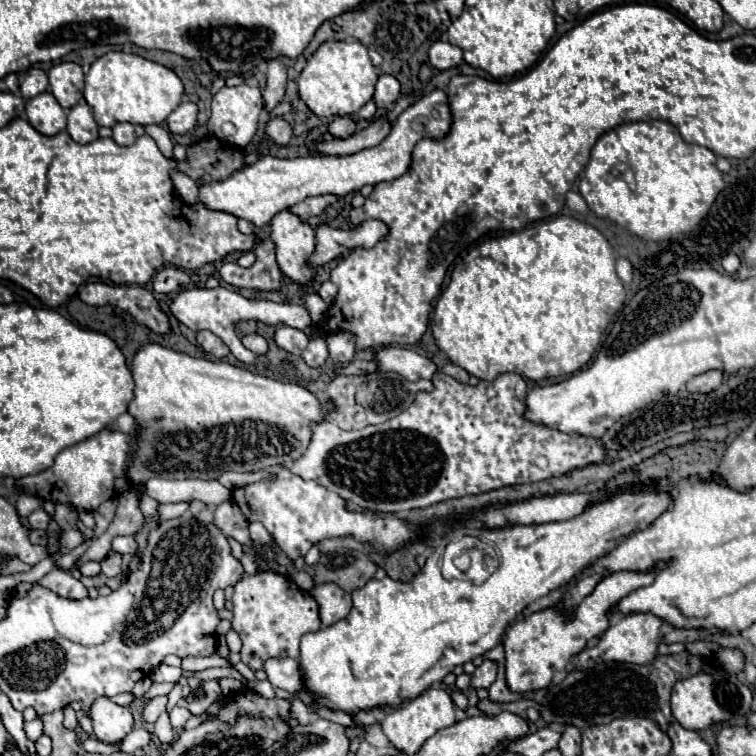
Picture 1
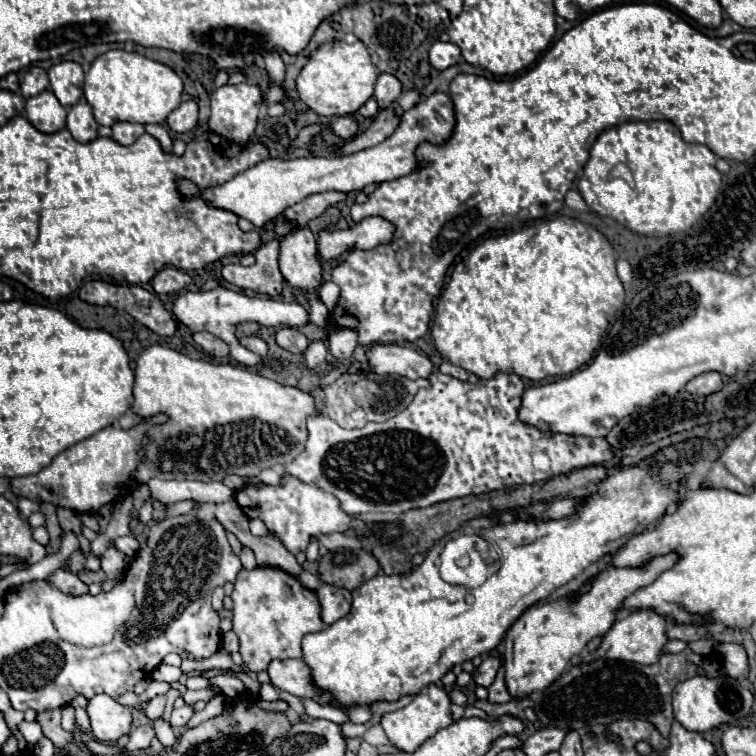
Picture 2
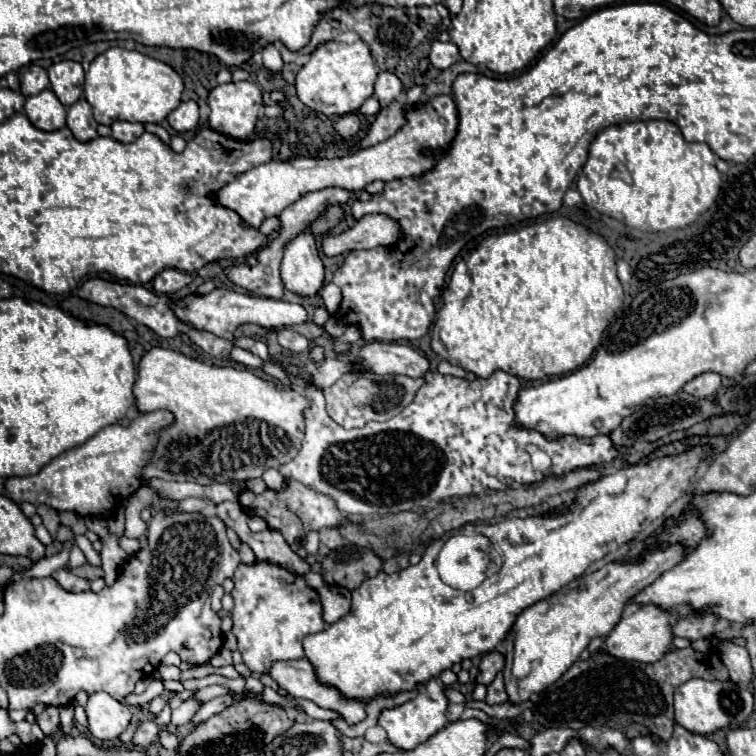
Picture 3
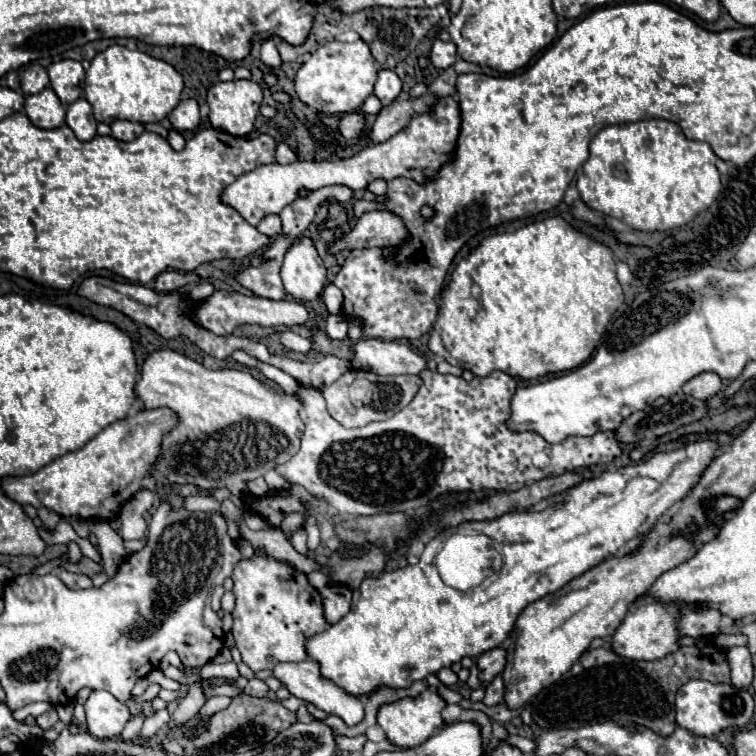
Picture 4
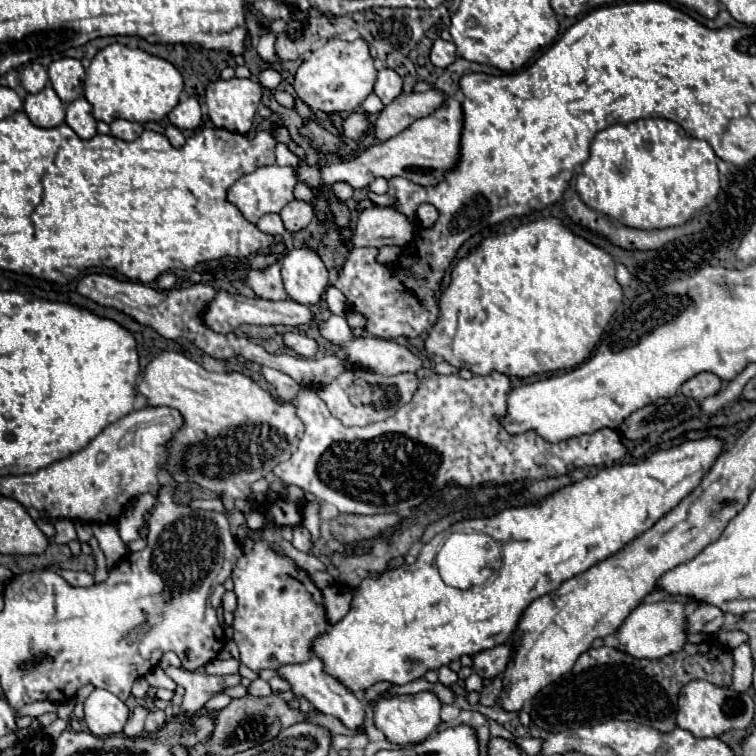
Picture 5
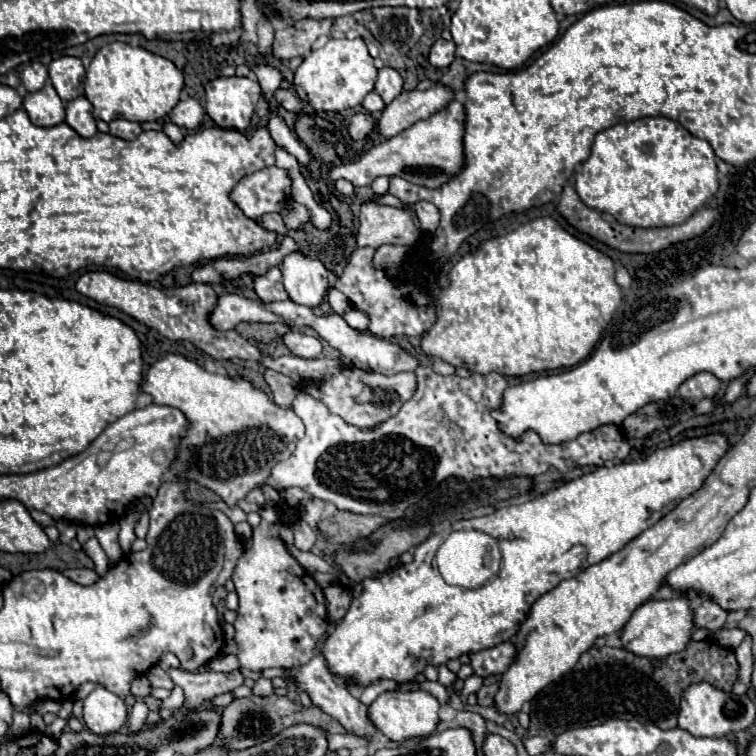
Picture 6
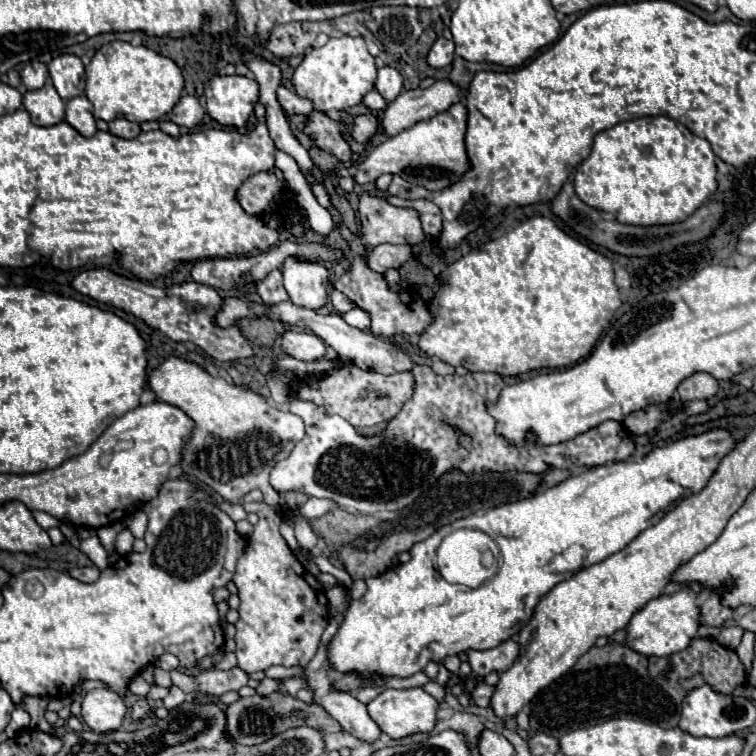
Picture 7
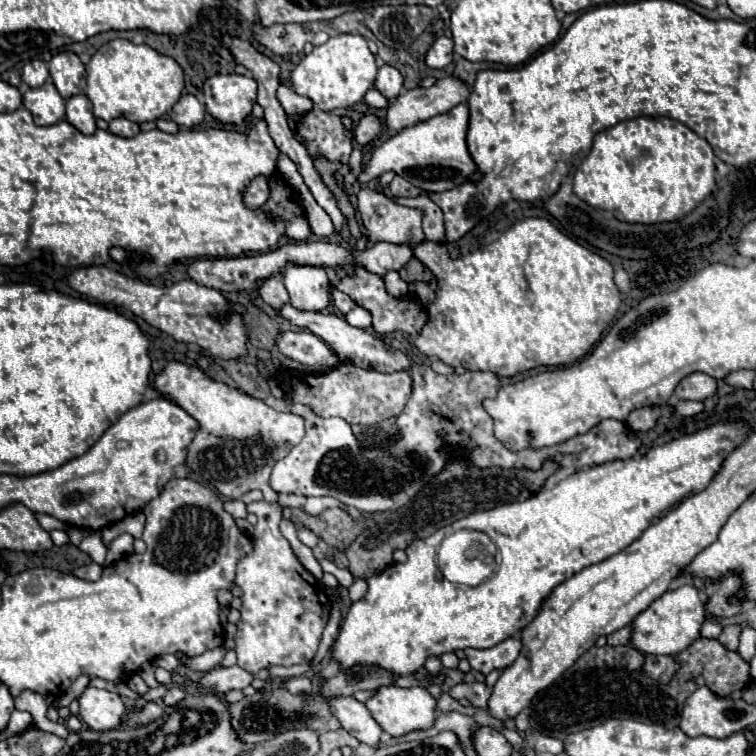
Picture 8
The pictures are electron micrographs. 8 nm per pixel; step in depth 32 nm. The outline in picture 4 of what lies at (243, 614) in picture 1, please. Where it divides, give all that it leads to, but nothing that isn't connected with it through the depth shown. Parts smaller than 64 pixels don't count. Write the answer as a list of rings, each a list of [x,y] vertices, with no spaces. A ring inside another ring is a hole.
[[[254,554],[252,560],[240,560],[236,564],[232,580],[232,592],[236,596],[232,634],[236,638],[236,648],[242,654],[242,662],[252,672],[260,672],[272,670],[278,662],[306,660],[304,640],[328,628],[320,594],[308,584],[306,574],[300,574],[292,566],[270,556]]]

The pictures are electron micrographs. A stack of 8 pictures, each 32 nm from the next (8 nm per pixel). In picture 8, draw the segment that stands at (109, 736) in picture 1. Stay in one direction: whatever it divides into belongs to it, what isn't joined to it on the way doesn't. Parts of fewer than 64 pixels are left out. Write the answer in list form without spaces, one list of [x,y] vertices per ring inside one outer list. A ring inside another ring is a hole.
[[[86,688],[80,696],[80,718],[96,732],[118,728],[124,714],[124,702],[116,692]]]

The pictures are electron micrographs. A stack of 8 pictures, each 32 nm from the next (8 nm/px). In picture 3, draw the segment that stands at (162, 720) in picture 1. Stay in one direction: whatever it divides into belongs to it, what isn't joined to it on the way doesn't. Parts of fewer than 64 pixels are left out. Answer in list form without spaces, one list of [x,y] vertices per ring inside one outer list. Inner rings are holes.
[[[160,726],[158,738],[160,738],[160,744],[162,744],[166,750],[176,750],[178,744],[180,744],[180,740],[168,730],[168,726]]]

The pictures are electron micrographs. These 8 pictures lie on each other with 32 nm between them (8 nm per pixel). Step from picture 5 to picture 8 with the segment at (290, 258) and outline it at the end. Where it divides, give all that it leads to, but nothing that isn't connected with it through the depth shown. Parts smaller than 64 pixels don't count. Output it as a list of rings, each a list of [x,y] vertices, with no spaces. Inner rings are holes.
[[[288,262],[282,270],[284,286],[290,294],[290,304],[300,310],[324,310],[328,306],[328,276],[320,266],[300,266]]]

